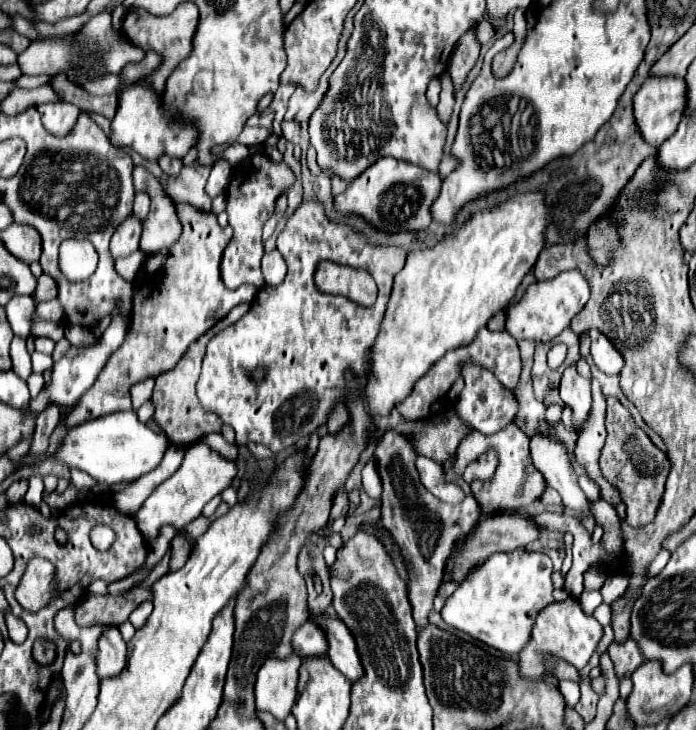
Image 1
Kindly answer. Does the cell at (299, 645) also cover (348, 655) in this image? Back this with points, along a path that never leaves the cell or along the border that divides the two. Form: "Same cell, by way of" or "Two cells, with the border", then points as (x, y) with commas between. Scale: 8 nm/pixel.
Two cells, with the border (311, 618), (315, 621), (315, 624), (318, 624), (321, 628), (323, 628), (323, 632), (327, 634), (328, 648), (326, 657)

